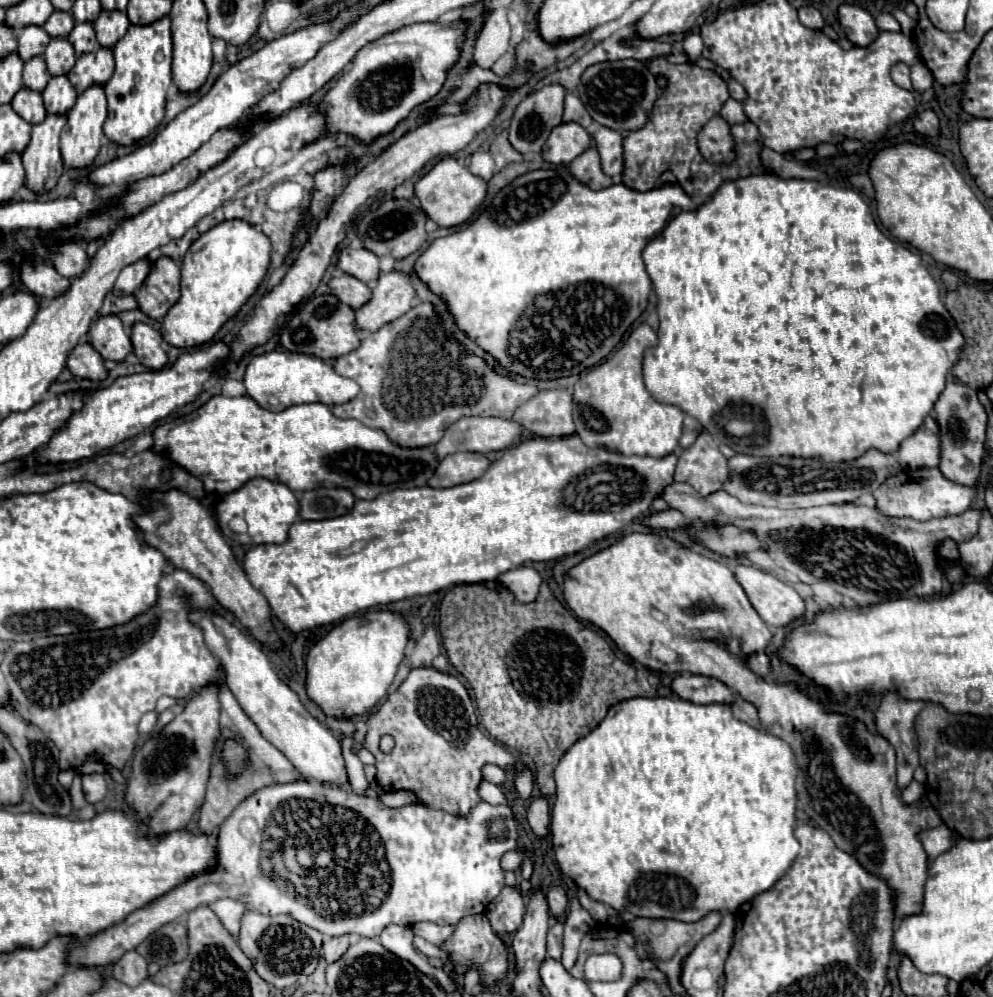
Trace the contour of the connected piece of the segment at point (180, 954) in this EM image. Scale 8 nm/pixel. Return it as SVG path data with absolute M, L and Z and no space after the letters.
M180 921L166 923L158 931L154 931L148 939L144 939L136 951L144 955L148 963L158 963L160 967L184 961L188 957L188 933L186 925Z

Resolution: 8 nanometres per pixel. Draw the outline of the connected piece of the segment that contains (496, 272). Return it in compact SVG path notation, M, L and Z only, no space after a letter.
M566 167L538 169L538 171L530 171L526 175L520 175L508 187L498 191L498 195L492 199L492 205L488 209L484 209L478 215L478 219L468 223L464 229L460 229L448 237L436 239L416 261L416 273L436 295L440 295L450 305L450 313L454 315L456 323L470 335L470 339L476 341L488 353L492 353L496 357L496 361L502 363L504 367L508 367L510 371L522 373L524 377L530 377L530 379L558 379L558 377L568 377L568 375L580 375L582 371L600 363L622 341L624 333L646 309L648 295L652 291L652 283L650 283L648 273L644 271L644 261L642 261L642 249L646 247L646 243L652 237L656 237L656 233L660 233L662 227L670 219L674 219L678 213L694 211L696 207L698 205L684 193L680 183L664 183L664 185L654 187L644 193L634 191L634 189L626 187L624 183L610 185L600 191L592 191L588 185L576 181Z

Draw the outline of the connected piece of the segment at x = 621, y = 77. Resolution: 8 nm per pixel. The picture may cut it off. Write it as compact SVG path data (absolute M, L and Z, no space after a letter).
M626 59L612 63L596 63L588 67L578 85L578 95L584 107L588 107L588 113L594 121L608 129L628 133L646 125L660 91L656 85L656 77L648 71L642 61Z

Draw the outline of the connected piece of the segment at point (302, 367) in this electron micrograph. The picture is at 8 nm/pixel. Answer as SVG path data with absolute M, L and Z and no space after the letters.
M270 351L254 357L244 375L244 387L252 399L256 399L264 409L282 411L300 403L324 403L324 405L340 405L352 401L360 387L356 381L338 375L332 365L326 361L292 351Z

